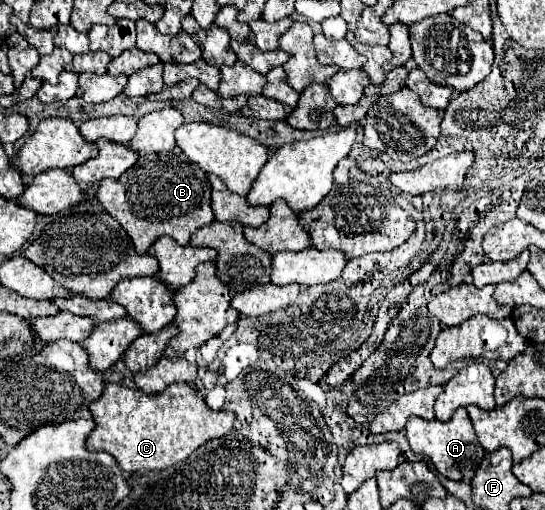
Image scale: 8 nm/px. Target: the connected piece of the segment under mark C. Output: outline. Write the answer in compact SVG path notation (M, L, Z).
M187 382L171 384L159 394L145 394L121 384L107 384L101 398L91 402L91 414L97 426L87 438L87 448L91 452L107 452L115 456L121 470L127 474L173 466L207 440L225 436L235 422L233 412L211 410Z

